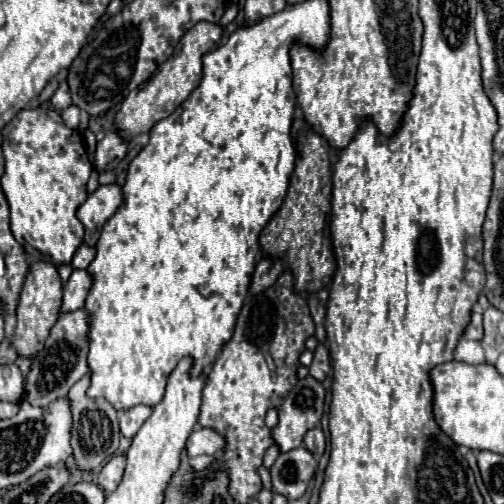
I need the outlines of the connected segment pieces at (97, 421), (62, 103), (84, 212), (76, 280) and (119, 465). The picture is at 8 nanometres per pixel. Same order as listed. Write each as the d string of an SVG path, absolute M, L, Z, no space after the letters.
M85 374L73 388L69 390L67 398L71 402L73 412L73 436L71 436L71 448L73 458L79 470L91 472L95 468L101 468L119 448L119 422L117 422L117 410L107 400L89 400L87 398L89 388L89 374Z
M61 82L61 86L57 88L57 92L53 94L51 98L51 104L59 110L65 110L71 106L71 92L69 92L69 86L65 82Z
M109 184L109 186L99 186L77 208L77 218L85 226L83 242L87 246L95 246L97 244L103 224L115 214L115 210L121 206L121 202L123 202L121 188L117 184Z
M73 270L71 278L67 280L67 284L63 288L61 314L83 308L89 290L91 290L91 276L87 274L87 270Z
M113 456L101 470L99 474L99 486L111 494L117 484L121 482L121 476L123 476L123 470L125 470L125 456Z

